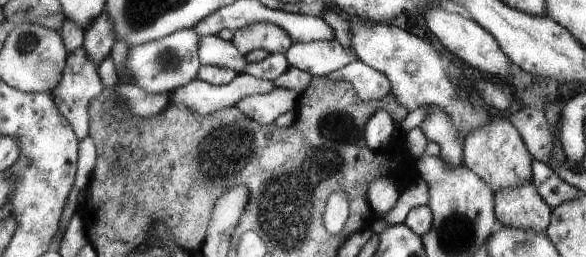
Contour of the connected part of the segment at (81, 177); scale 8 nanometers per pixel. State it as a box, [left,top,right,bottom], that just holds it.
[66,134,96,208]

